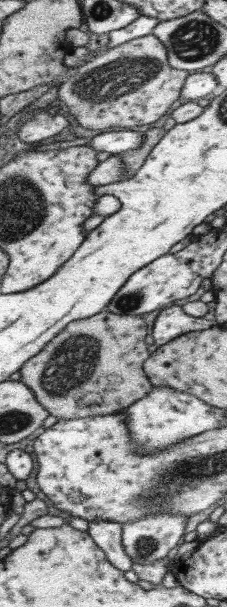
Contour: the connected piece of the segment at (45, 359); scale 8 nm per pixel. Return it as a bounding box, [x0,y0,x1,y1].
[18,309,151,420]

